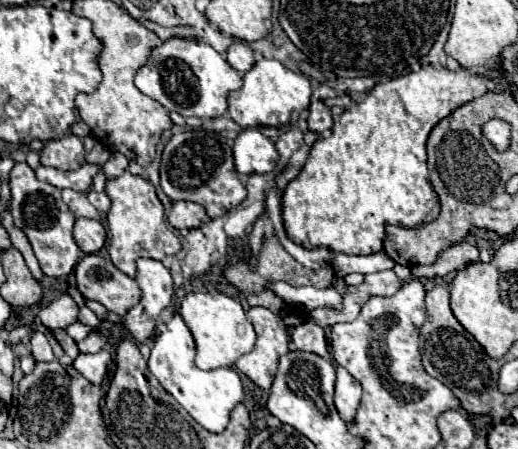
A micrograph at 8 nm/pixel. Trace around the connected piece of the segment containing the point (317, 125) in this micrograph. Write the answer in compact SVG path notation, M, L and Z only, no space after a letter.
M321 100L313 102L311 108L309 108L309 130L311 132L317 132L317 134L323 134L327 132L331 126L333 126L333 118L331 118L331 110L329 106L325 106Z

